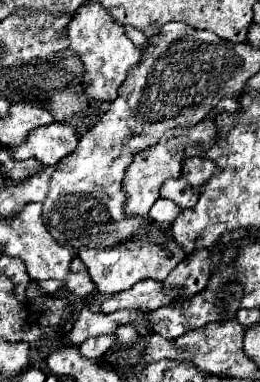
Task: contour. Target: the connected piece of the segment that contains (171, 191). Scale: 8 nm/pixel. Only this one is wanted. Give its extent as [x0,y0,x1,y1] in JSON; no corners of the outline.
[160,179,198,209]

